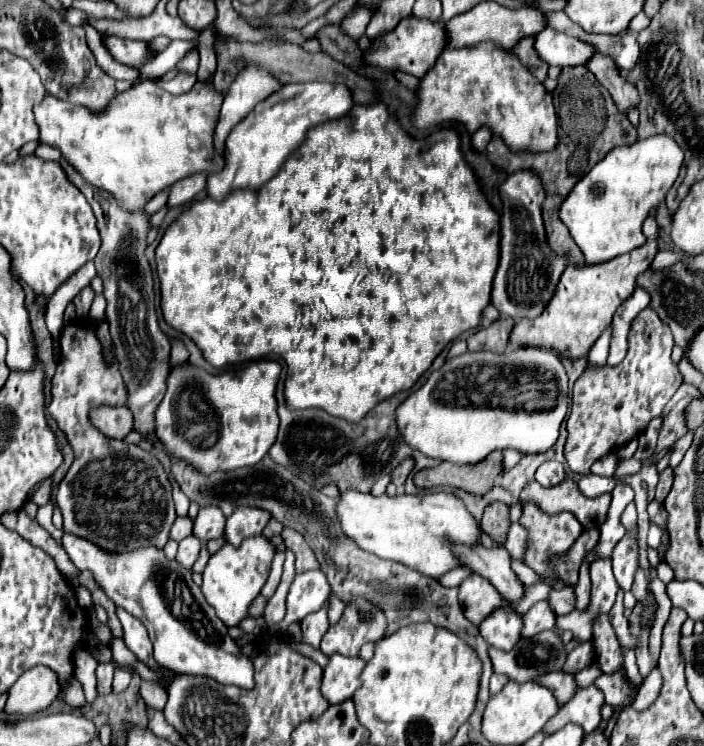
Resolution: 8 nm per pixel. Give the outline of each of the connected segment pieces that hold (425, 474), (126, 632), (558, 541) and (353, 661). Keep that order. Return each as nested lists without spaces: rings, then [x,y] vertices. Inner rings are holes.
[[[491,452],[481,464],[449,464],[441,462],[435,468],[415,472],[413,482],[417,488],[431,486],[455,486],[471,494],[485,494],[493,488],[495,478],[501,474],[501,452]]]
[[[117,608],[117,616],[123,624],[123,640],[127,644],[127,648],[137,656],[139,662],[143,662],[149,670],[153,670],[159,678],[159,682],[163,684],[169,684],[173,680],[173,672],[169,672],[167,668],[161,668],[155,660],[153,660],[153,654],[151,654],[151,640],[149,640],[149,634],[147,634],[147,628],[143,628],[143,624],[131,616],[129,612]]]
[[[523,502],[521,524],[529,530],[529,550],[525,564],[545,578],[553,578],[547,558],[551,552],[563,554],[579,538],[583,526],[573,514],[545,514],[533,502]]]
[[[333,654],[329,658],[327,668],[323,670],[321,694],[329,700],[329,704],[341,704],[343,700],[353,698],[353,692],[359,688],[359,674],[365,668],[363,658],[347,658],[341,654]]]

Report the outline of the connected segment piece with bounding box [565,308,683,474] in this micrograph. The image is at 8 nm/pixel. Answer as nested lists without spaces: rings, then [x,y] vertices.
[[[651,308],[641,310],[631,322],[627,342],[629,350],[621,364],[605,364],[601,368],[587,366],[573,388],[565,454],[567,466],[577,474],[589,474],[589,468],[597,458],[617,452],[629,440],[639,436],[653,418],[661,416],[661,410],[683,382],[679,370],[671,362],[675,342],[669,326],[661,322]]]

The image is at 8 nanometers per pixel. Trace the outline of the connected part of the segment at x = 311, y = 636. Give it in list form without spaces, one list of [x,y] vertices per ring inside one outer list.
[[[325,604],[319,612],[313,612],[301,620],[301,642],[319,650],[321,638],[325,636],[327,628],[329,624],[327,624],[327,604]]]

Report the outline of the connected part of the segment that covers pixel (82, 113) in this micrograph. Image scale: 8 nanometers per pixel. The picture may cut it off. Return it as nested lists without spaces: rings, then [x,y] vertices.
[[[143,80],[115,96],[107,110],[95,114],[85,106],[69,104],[57,100],[55,96],[45,94],[45,100],[35,104],[35,122],[39,126],[39,140],[49,146],[57,146],[61,154],[81,172],[81,176],[111,194],[117,196],[125,210],[135,210],[147,204],[157,192],[167,186],[173,186],[177,180],[191,176],[195,172],[217,172],[223,164],[221,156],[213,156],[213,130],[219,118],[223,98],[215,92],[213,86],[197,82],[187,94],[173,96],[159,88],[153,80]]]

